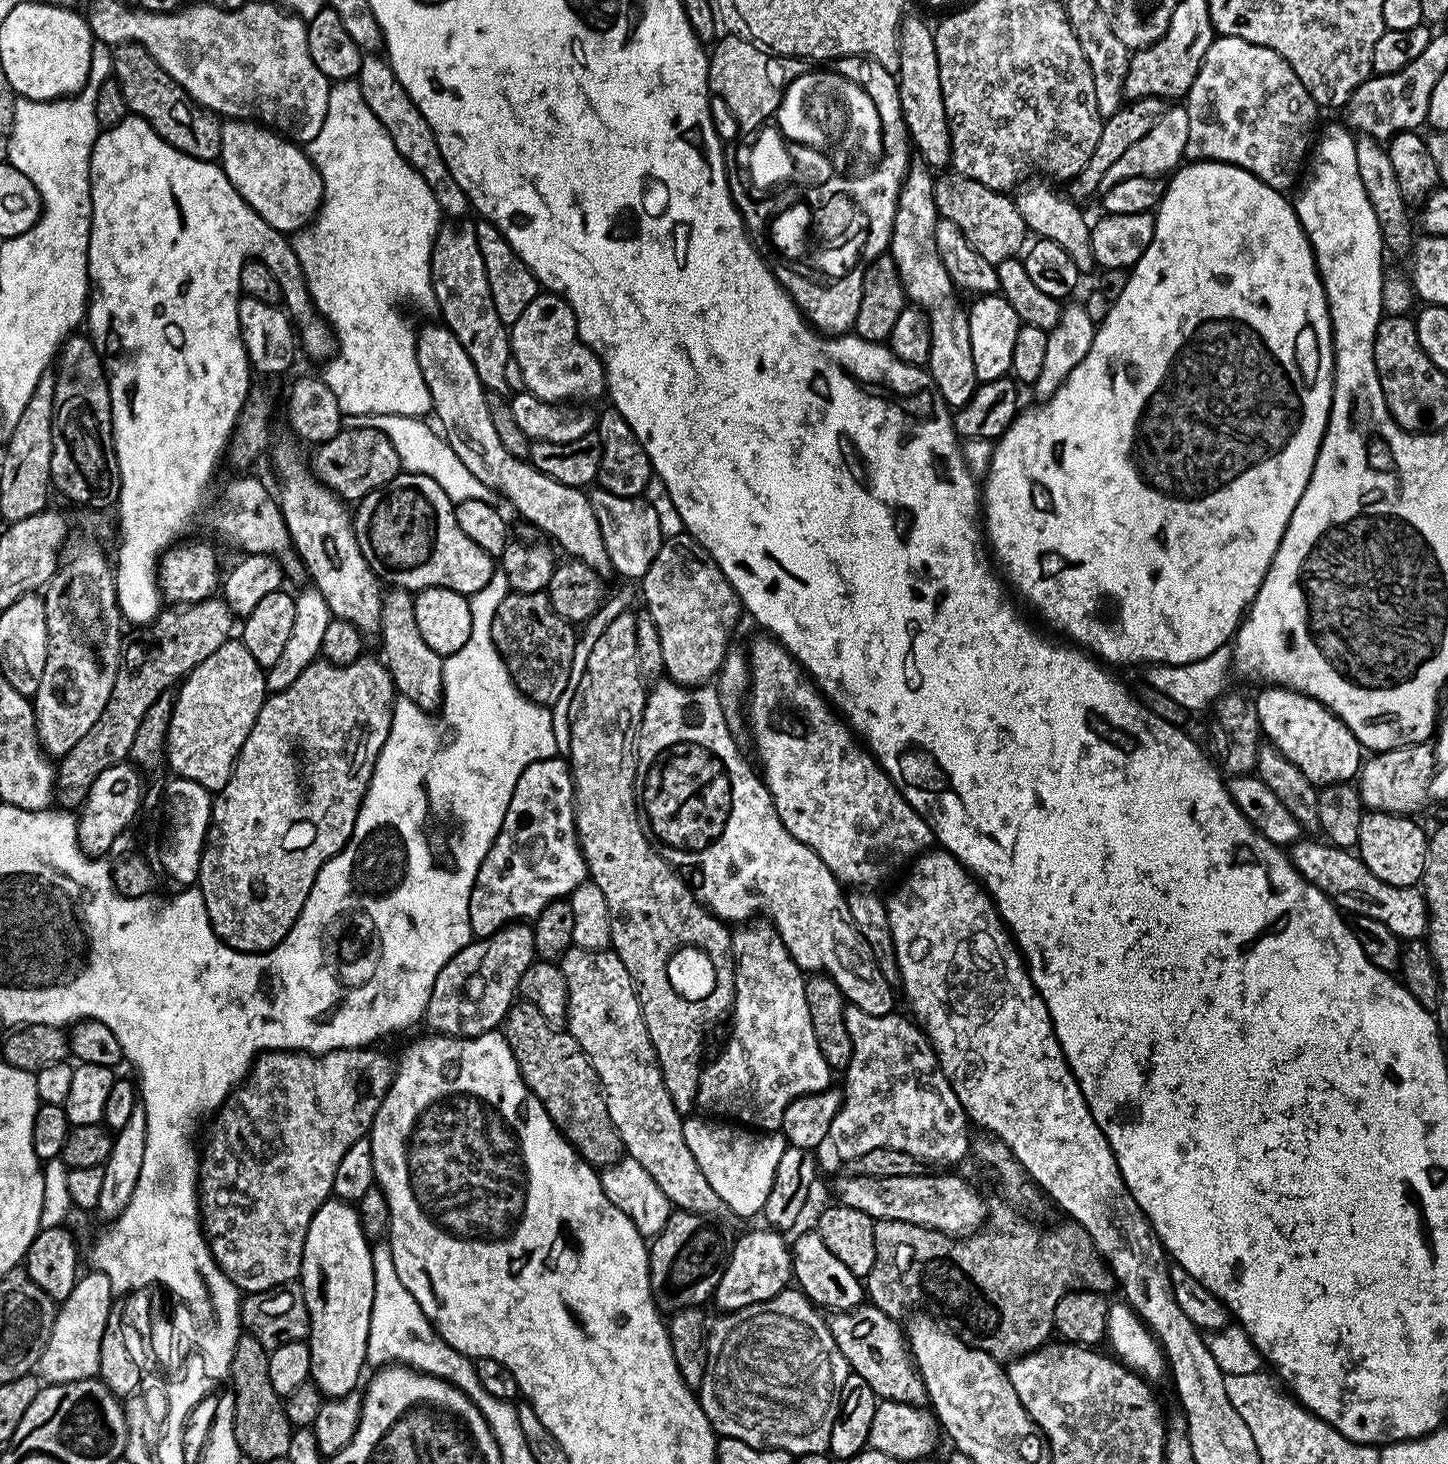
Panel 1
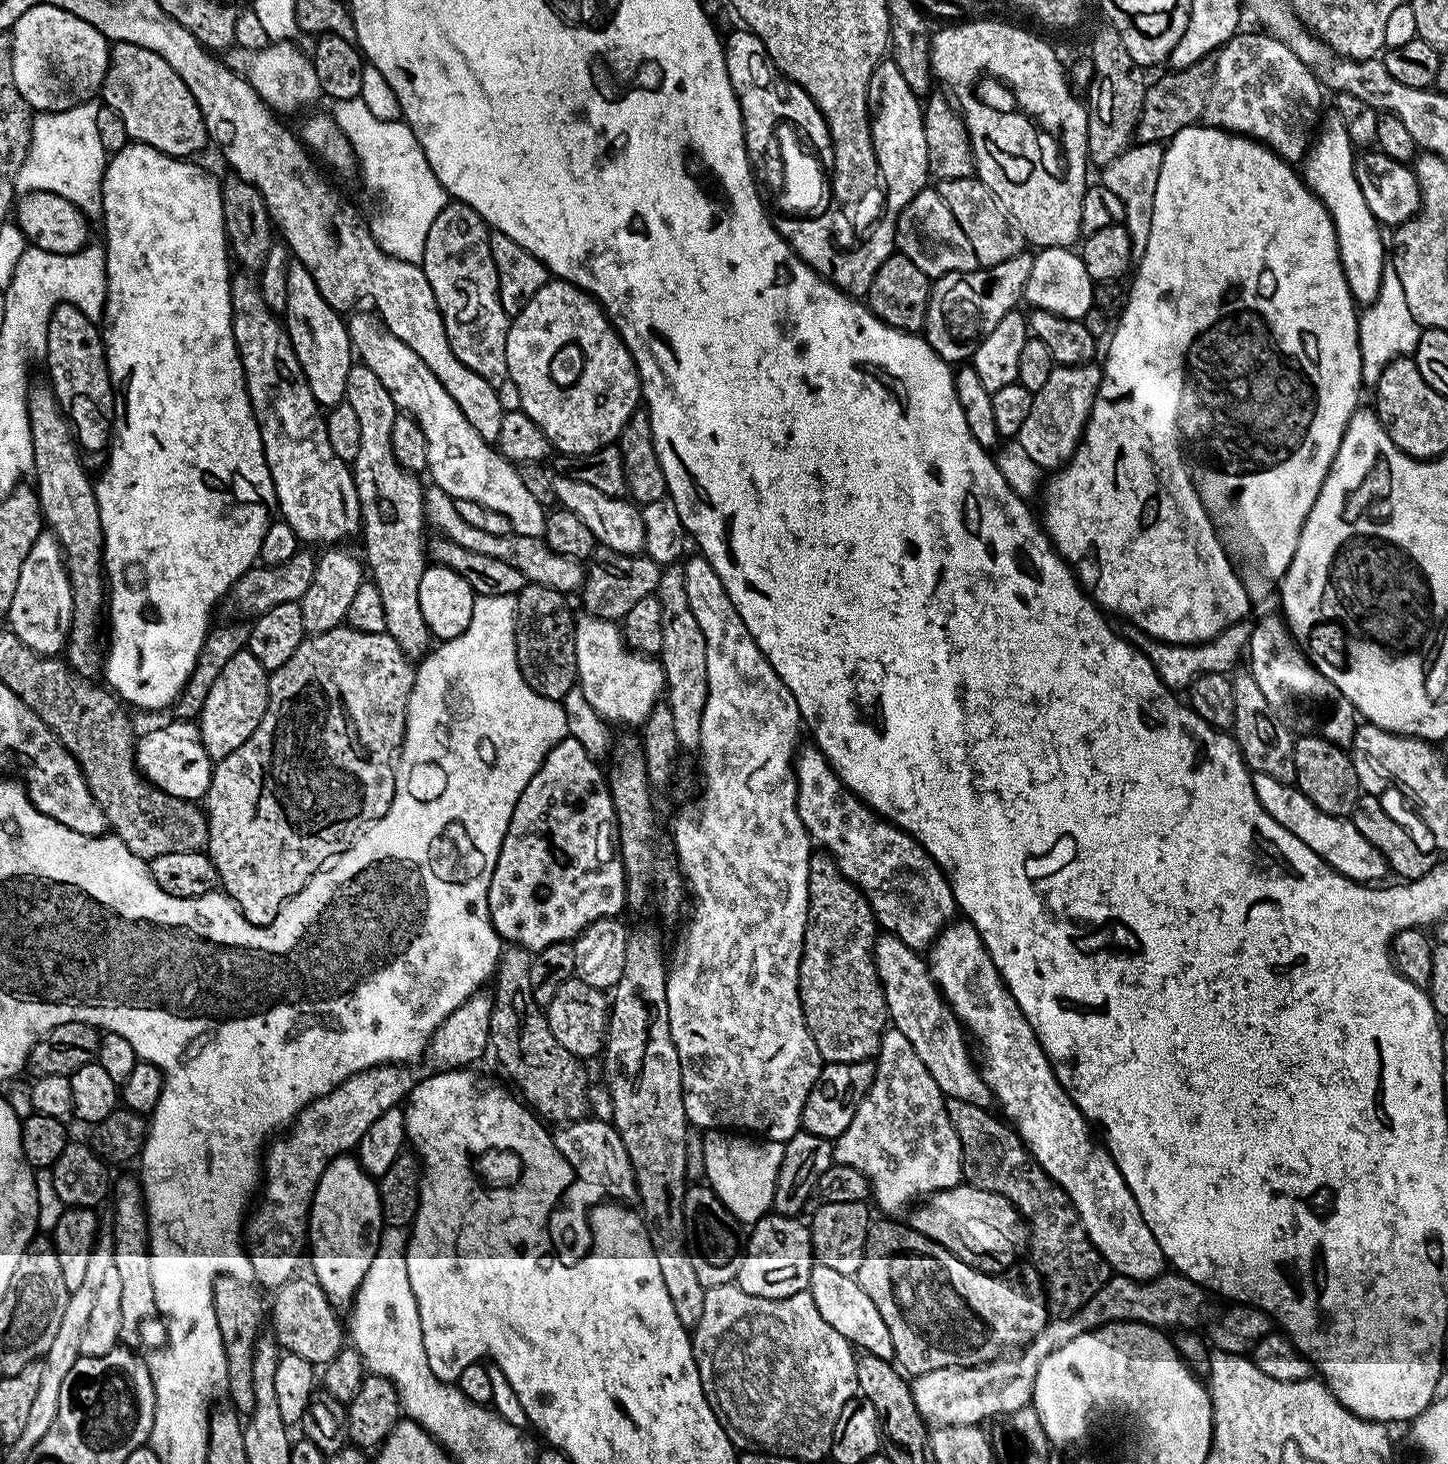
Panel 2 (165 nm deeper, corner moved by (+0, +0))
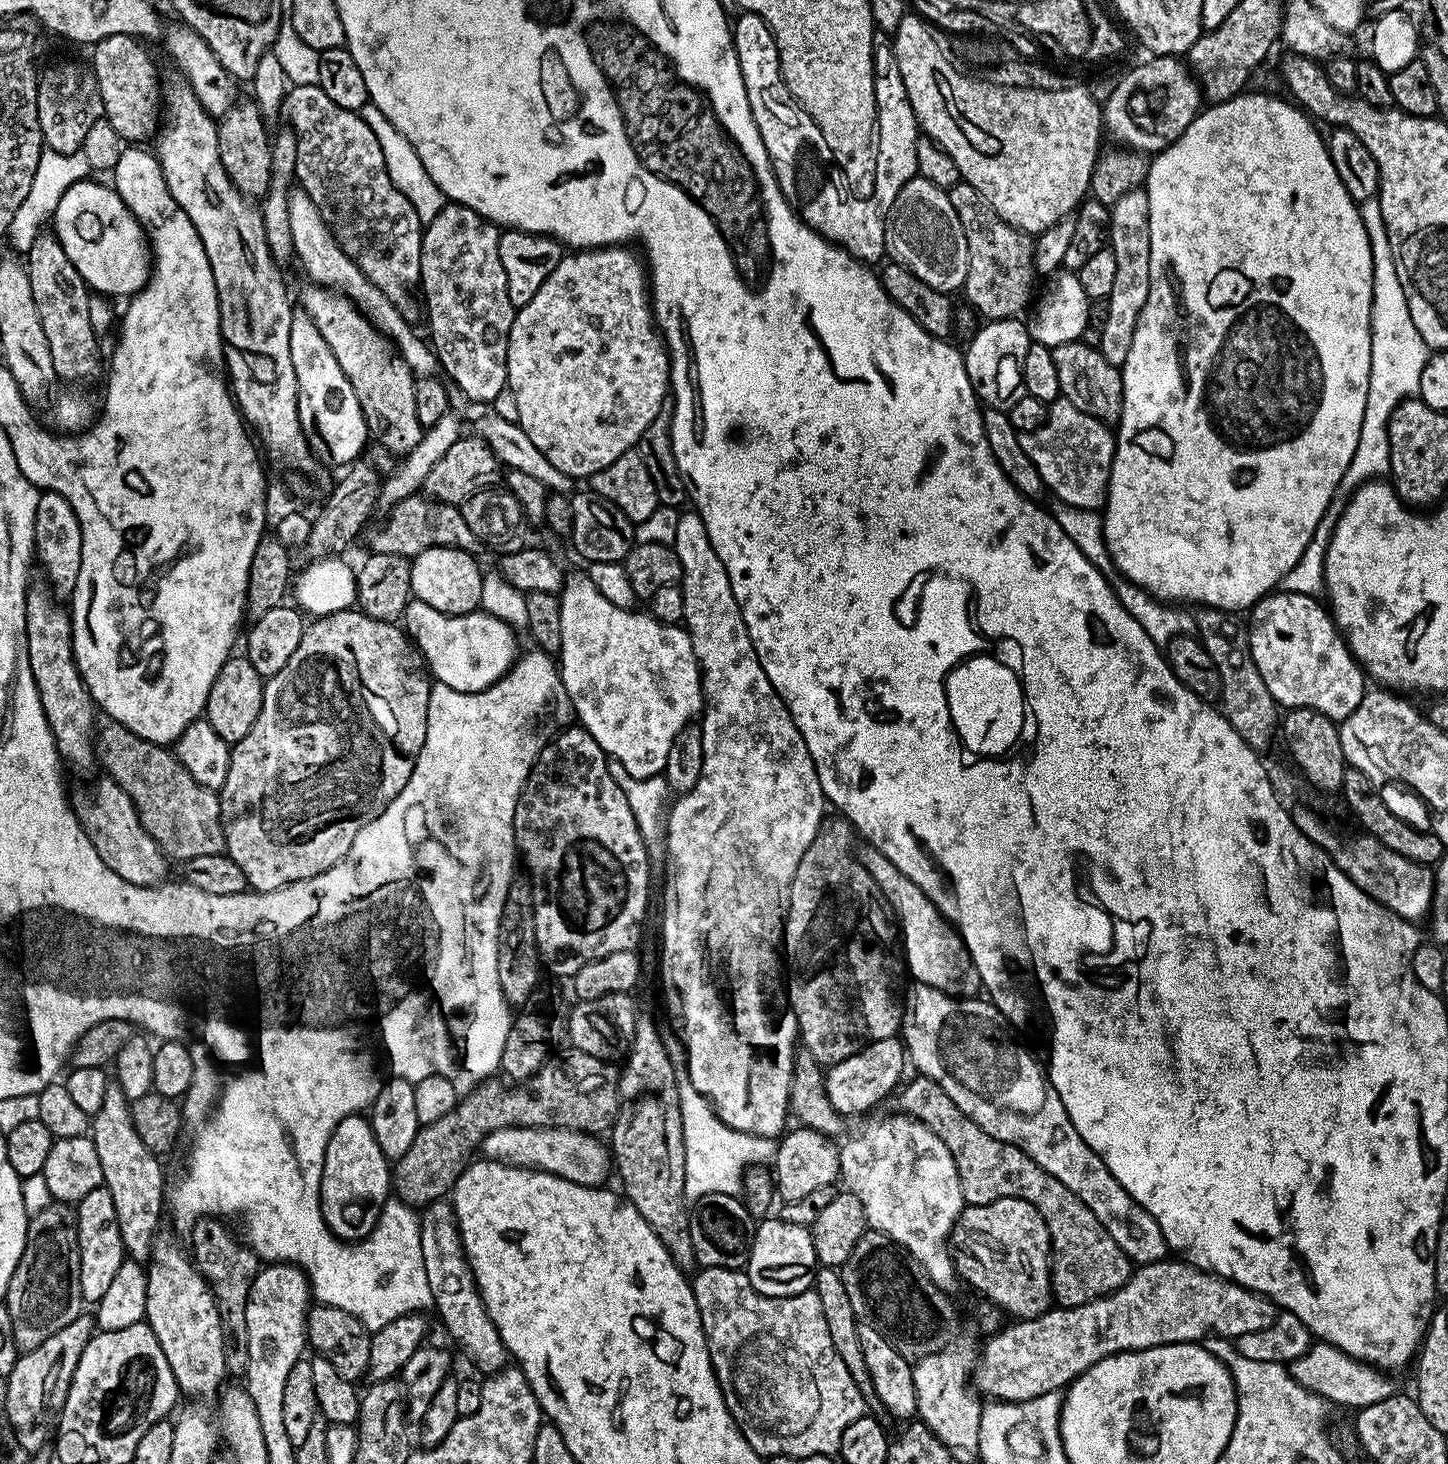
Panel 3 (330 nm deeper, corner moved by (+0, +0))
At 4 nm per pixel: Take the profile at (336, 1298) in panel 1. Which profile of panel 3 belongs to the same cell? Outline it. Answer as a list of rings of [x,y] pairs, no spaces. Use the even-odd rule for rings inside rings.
[[[360,1114],[338,1120],[330,1134],[330,1142],[324,1151],[324,1165],[320,1179],[320,1209],[326,1226],[342,1241],[362,1240],[376,1229],[380,1212],[389,1199],[390,1161],[382,1154],[382,1150],[378,1146],[378,1138],[374,1138],[371,1123]]]

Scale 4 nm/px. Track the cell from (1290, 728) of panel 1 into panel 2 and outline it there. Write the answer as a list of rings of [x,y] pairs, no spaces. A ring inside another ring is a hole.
[[[1264,614],[1261,620],[1253,623],[1252,636],[1246,649],[1246,656],[1252,659],[1250,671],[1254,682],[1258,682],[1266,702],[1277,710],[1284,707],[1292,708],[1300,704],[1296,712],[1300,716],[1309,716],[1320,723],[1319,735],[1330,742],[1341,746],[1351,745],[1358,727],[1358,713],[1356,707],[1330,682],[1330,678],[1323,676],[1312,663],[1304,657],[1304,653],[1296,647],[1295,640],[1288,634],[1288,625],[1276,614]]]

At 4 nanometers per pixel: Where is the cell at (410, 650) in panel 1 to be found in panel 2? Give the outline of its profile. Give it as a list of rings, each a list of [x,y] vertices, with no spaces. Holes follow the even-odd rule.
[[[353,363],[350,374],[346,374],[344,400],[358,417],[358,458],[351,461],[350,467],[352,477],[356,479],[360,503],[360,522],[364,536],[362,556],[370,569],[371,583],[378,586],[378,594],[382,597],[388,636],[394,638],[398,646],[402,646],[402,654],[416,662],[428,655],[434,640],[426,626],[426,618],[422,618],[422,605],[418,603],[418,585],[422,582],[426,567],[426,488],[424,484],[420,485],[421,477],[417,473],[408,472],[400,465],[398,458],[394,458],[392,435],[398,409],[394,398],[390,398],[386,391],[386,386],[382,386],[378,374],[374,374],[374,370],[364,364]]]

